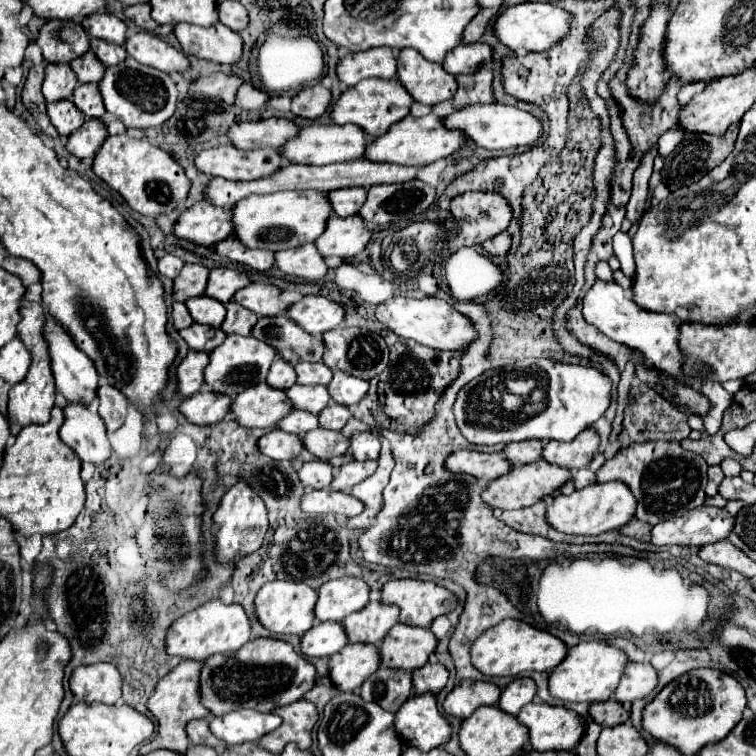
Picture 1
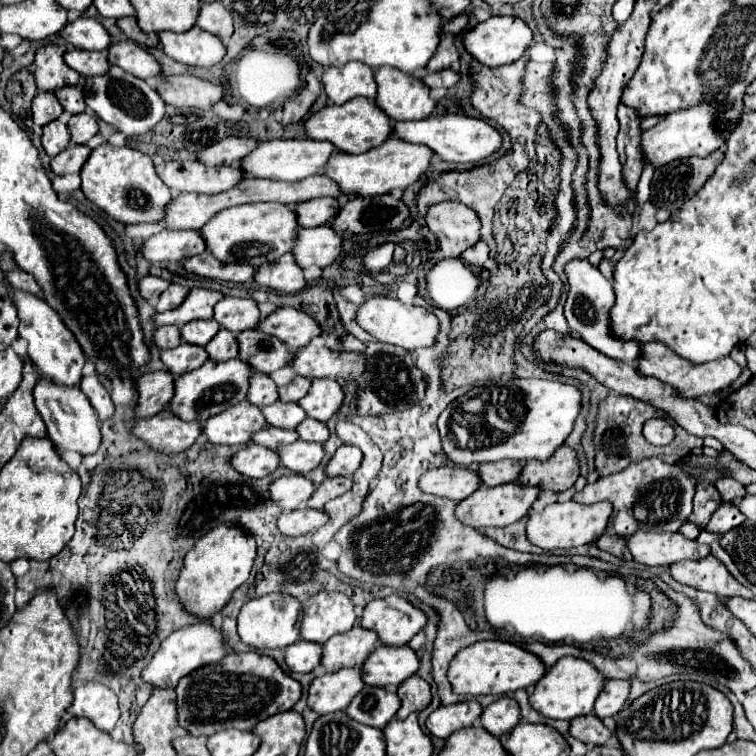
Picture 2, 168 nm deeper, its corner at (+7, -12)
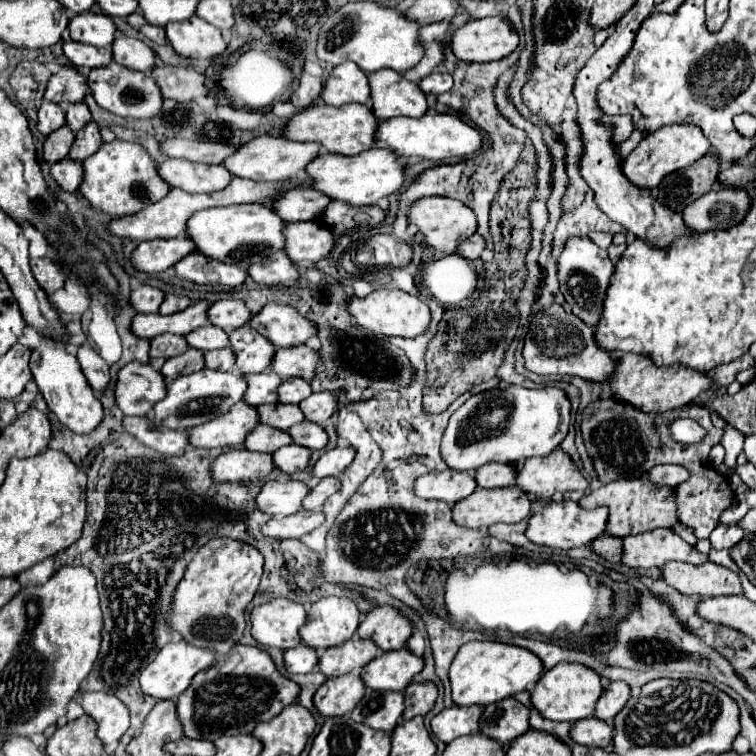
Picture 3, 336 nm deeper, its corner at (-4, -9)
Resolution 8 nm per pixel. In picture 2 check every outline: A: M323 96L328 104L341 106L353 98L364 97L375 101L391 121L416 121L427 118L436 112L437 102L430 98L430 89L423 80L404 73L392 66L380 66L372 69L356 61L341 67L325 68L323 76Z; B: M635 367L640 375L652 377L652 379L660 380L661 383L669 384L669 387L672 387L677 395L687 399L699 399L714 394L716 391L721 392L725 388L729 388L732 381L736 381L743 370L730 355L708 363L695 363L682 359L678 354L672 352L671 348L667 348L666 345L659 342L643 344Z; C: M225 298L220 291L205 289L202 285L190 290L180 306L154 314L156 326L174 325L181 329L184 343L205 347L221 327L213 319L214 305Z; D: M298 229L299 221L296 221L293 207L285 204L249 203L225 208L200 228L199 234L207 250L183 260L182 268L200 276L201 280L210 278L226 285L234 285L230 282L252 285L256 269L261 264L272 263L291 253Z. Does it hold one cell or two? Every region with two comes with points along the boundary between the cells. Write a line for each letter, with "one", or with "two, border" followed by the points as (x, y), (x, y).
A: two, border (374, 69), (376, 85), (375, 100)
B: one
C: two, border (212, 319), (188, 321), (180, 328)
D: two, border (207, 250), (224, 263), (247, 263), (255, 269)

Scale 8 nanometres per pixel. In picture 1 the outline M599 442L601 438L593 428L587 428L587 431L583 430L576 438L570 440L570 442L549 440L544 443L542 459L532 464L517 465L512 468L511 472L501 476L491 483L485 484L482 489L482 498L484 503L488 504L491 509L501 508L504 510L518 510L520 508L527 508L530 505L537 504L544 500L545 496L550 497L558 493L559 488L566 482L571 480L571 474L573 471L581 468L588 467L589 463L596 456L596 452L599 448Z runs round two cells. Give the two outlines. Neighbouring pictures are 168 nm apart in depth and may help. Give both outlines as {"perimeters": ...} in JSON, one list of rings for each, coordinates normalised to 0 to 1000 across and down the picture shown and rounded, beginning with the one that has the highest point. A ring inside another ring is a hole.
{"perimeters":[[[[784,566],[771,569],[754,585],[726,582],[720,586],[717,607],[734,618],[762,623],[778,618],[788,603],[795,579]]],[[[720,607],[704,614],[684,615],[668,630],[642,640],[638,647],[638,659],[640,665],[644,665],[649,673],[685,675],[697,672],[720,661],[721,656],[735,655],[739,646],[755,635],[755,627],[757,623],[734,618],[734,614],[726,614]]]]}

